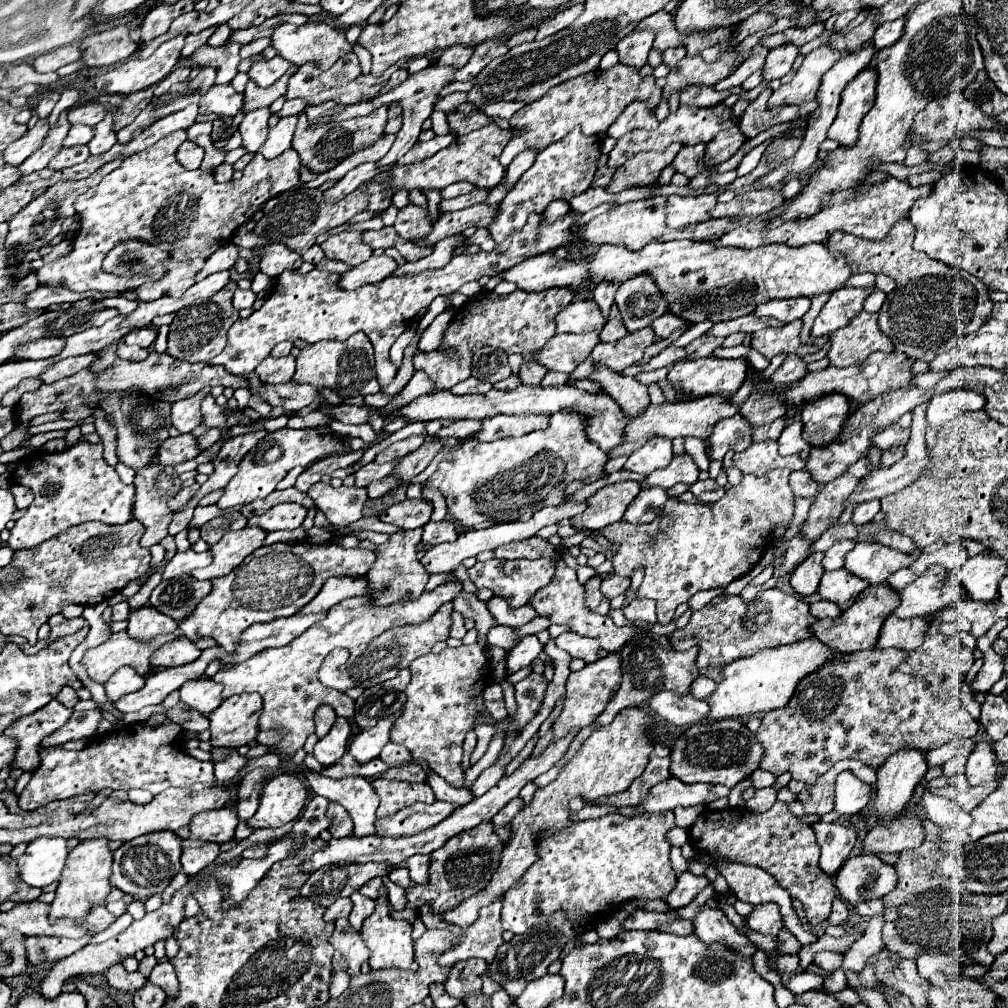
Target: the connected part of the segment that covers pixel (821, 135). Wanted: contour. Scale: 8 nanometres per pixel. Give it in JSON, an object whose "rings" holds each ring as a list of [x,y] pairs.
{"rings":[[[869,43],[869,45],[863,45],[859,51],[853,51],[853,53],[845,55],[845,57],[841,57],[841,59],[823,75],[823,81],[821,81],[819,91],[817,91],[817,103],[819,103],[819,107],[813,111],[813,117],[811,117],[811,121],[809,121],[809,125],[807,125],[807,131],[805,131],[805,137],[803,137],[803,143],[801,143],[799,151],[795,153],[795,157],[793,157],[791,161],[787,161],[787,165],[783,165],[783,169],[775,169],[775,173],[771,173],[771,175],[767,175],[767,177],[761,177],[759,181],[761,181],[763,187],[781,189],[781,187],[783,187],[781,181],[783,181],[783,177],[785,177],[789,171],[803,171],[803,169],[809,169],[809,167],[815,165],[815,161],[817,161],[817,151],[819,151],[819,143],[827,137],[827,129],[831,127],[831,123],[833,123],[835,117],[837,117],[843,89],[845,89],[863,69],[867,69],[867,67],[871,65],[871,59],[873,59],[875,51],[877,51],[877,49],[875,49],[871,43]]]}

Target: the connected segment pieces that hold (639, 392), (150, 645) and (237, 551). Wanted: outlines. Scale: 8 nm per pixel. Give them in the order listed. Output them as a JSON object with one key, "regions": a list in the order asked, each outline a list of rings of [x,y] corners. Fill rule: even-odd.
{"regions":[[[[589,357],[569,373],[569,381],[575,379],[589,379],[603,385],[605,393],[611,395],[629,417],[641,413],[649,405],[647,387],[641,385],[635,377],[625,377],[613,369],[607,369],[605,365],[595,365]]],[[[127,631],[113,633],[109,641],[101,643],[95,649],[89,649],[83,655],[83,665],[87,667],[87,673],[93,681],[105,683],[119,667],[129,665],[133,667],[139,675],[149,675],[151,671],[151,653],[157,651],[163,643],[171,641],[177,633],[171,633],[167,637],[157,637],[155,641],[139,643],[131,641],[127,637]]],[[[255,527],[227,531],[221,537],[221,541],[217,545],[211,545],[211,549],[209,549],[213,563],[203,569],[195,569],[193,577],[205,581],[205,579],[217,579],[217,577],[227,575],[237,565],[241,565],[247,555],[251,555],[255,549],[259,549],[263,545],[265,535],[267,533],[263,529],[255,529]]]]}

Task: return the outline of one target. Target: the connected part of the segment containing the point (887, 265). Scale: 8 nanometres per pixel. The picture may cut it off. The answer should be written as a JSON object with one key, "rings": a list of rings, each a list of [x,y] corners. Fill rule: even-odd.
{"rings":[[[909,218],[897,221],[889,233],[873,247],[869,239],[851,233],[833,233],[827,247],[843,253],[851,261],[853,273],[883,273],[895,279],[897,287],[891,291],[879,311],[879,329],[893,341],[897,353],[905,353],[911,359],[923,359],[925,363],[939,353],[953,349],[959,337],[979,329],[993,309],[987,287],[971,273],[945,265],[917,253],[913,249],[915,227]]]}

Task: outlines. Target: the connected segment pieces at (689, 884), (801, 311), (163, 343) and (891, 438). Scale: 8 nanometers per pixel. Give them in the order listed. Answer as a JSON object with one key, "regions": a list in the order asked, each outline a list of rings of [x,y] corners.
{"regions":[[[[685,871],[683,875],[679,875],[677,887],[667,895],[667,905],[677,909],[677,907],[683,907],[683,905],[691,903],[707,883],[709,883],[707,877],[697,877],[693,873]]],[[[795,299],[795,301],[767,301],[757,305],[753,311],[755,317],[775,317],[781,323],[791,323],[801,319],[811,307],[811,299]]],[[[162,325],[158,329],[158,335],[155,340],[154,344],[154,350],[158,353],[165,353],[167,350],[167,339],[168,339],[168,333],[170,331],[169,325]]],[[[911,413],[903,415],[893,427],[889,425],[881,433],[873,437],[873,445],[879,449],[891,449],[891,447],[905,447],[909,441],[909,431],[911,431]]]]}

